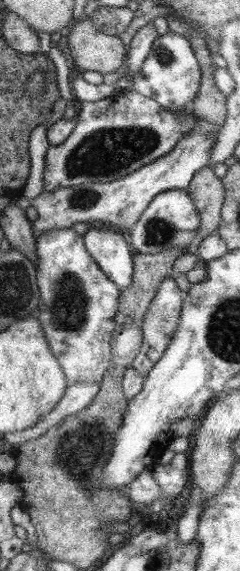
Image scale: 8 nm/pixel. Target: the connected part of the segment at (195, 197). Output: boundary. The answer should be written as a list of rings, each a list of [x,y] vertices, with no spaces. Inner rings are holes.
[[[207,166],[200,168],[185,188],[200,216],[200,229],[197,232],[197,237],[193,238],[185,248],[190,255],[196,255],[201,240],[220,226],[222,219],[220,210],[224,203],[224,186],[221,186],[221,183],[219,178],[213,174],[212,168]]]

